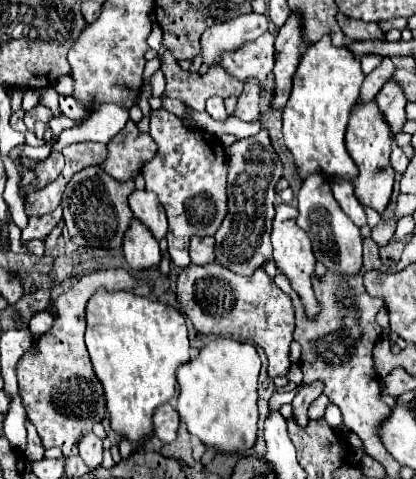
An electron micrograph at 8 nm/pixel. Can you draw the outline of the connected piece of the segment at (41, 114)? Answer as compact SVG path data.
M38 104L38 106L34 106L28 114L26 114L26 118L24 118L24 124L28 126L28 130L34 130L34 124L40 120L40 122L44 122L44 124L48 124L48 120L52 118L52 112L50 112L50 108L46 108L46 106L42 106L42 104Z

